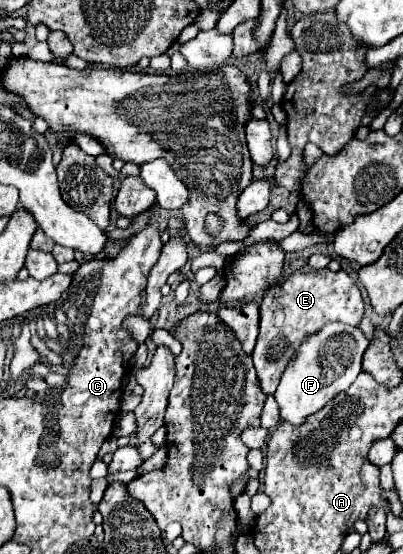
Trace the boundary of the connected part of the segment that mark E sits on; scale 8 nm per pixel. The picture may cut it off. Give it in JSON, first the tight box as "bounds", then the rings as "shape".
{"bounds":[253,265,363,393],"shape":[[[309,265],[301,267],[287,279],[283,279],[283,295],[275,299],[273,295],[261,301],[261,323],[259,323],[259,337],[253,351],[253,363],[257,375],[261,379],[263,393],[275,393],[281,373],[285,365],[295,355],[299,341],[307,335],[315,333],[321,323],[327,321],[341,321],[347,325],[359,325],[363,319],[363,297],[357,283],[351,279],[347,271],[331,271],[331,269],[313,269]]]}

